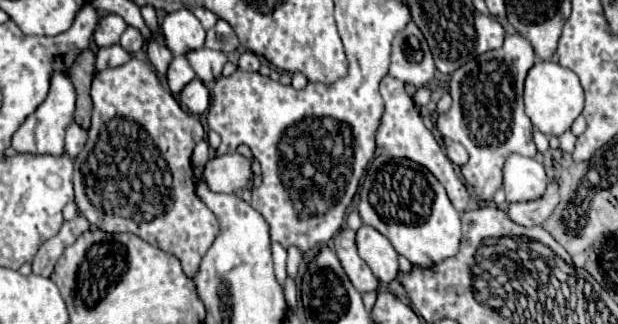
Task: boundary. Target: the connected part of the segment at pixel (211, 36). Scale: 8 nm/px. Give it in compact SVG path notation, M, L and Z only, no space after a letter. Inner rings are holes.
M218 19L218 23L206 33L206 47L224 51L224 53L232 53L238 49L238 37L224 19Z

